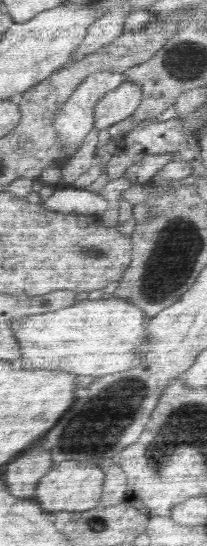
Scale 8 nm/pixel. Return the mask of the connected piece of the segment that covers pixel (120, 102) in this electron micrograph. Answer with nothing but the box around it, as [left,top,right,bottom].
[94,80,143,131]

